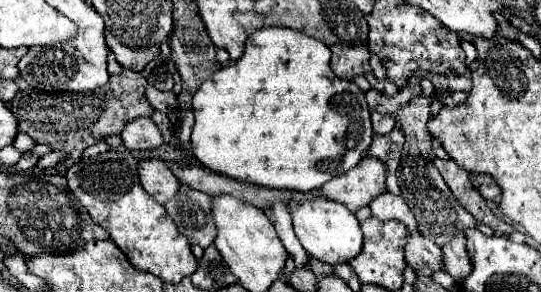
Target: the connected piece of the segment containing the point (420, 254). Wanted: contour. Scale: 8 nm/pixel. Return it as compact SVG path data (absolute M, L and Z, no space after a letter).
M411 232L405 244L405 260L417 274L431 276L435 270L443 268L441 264L441 248L421 232Z

